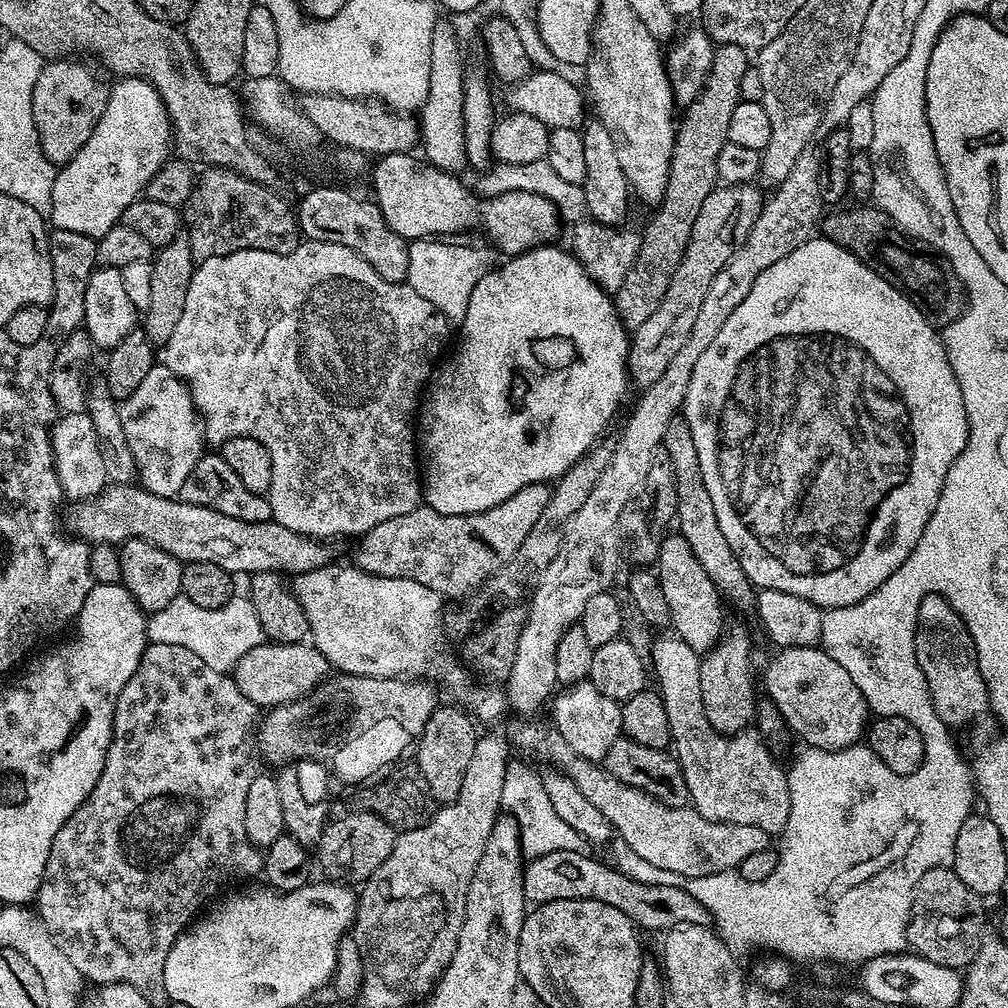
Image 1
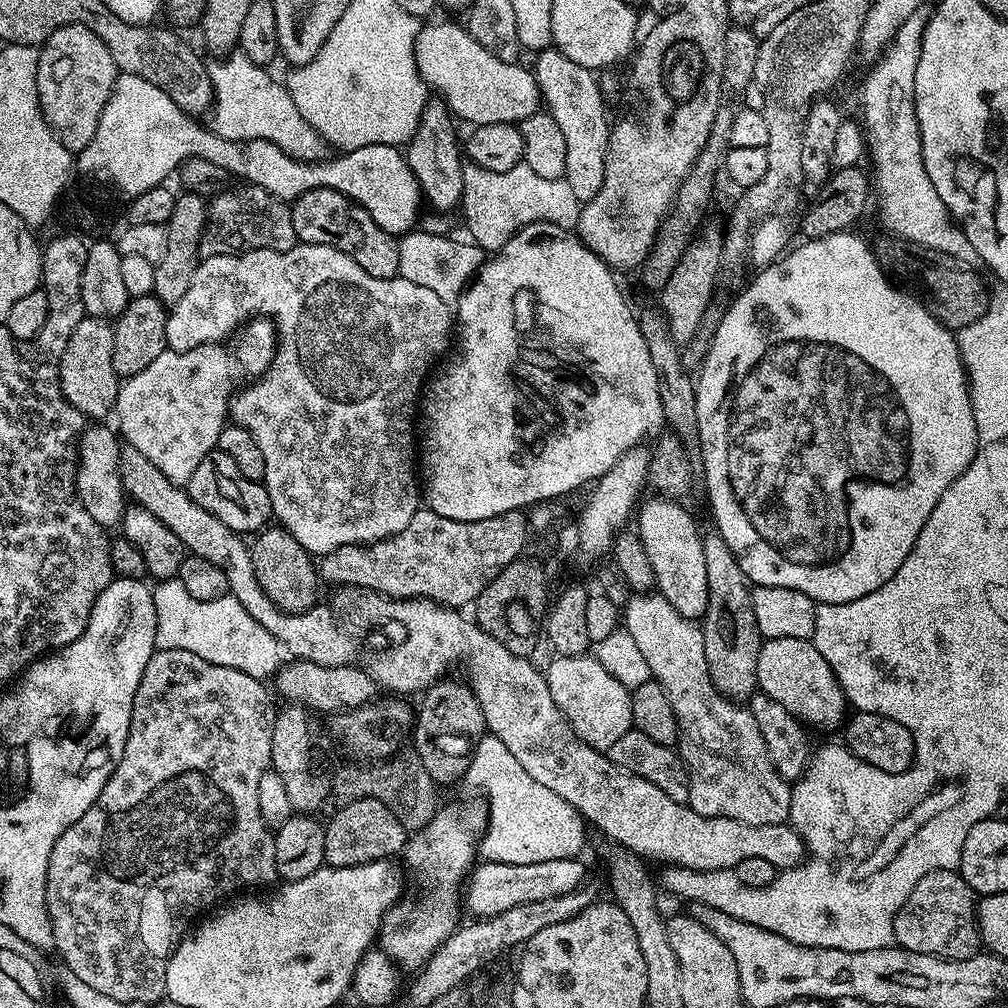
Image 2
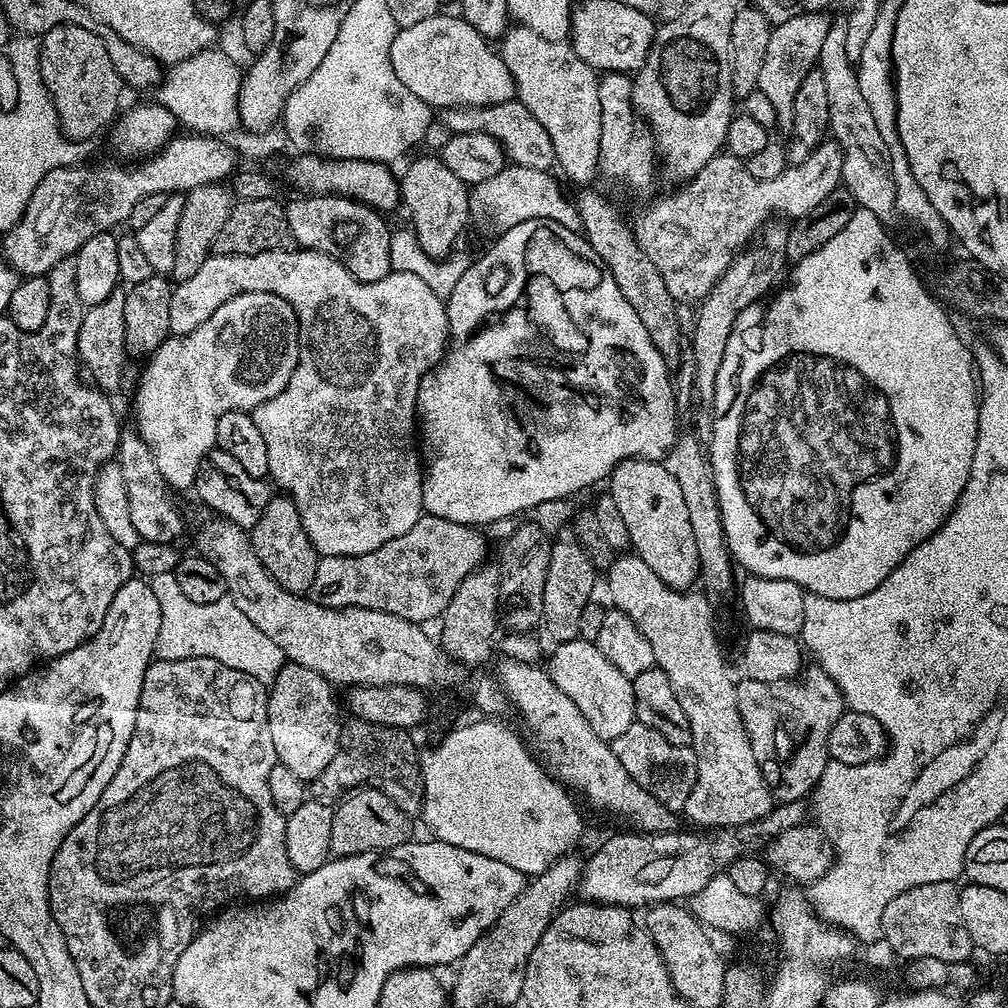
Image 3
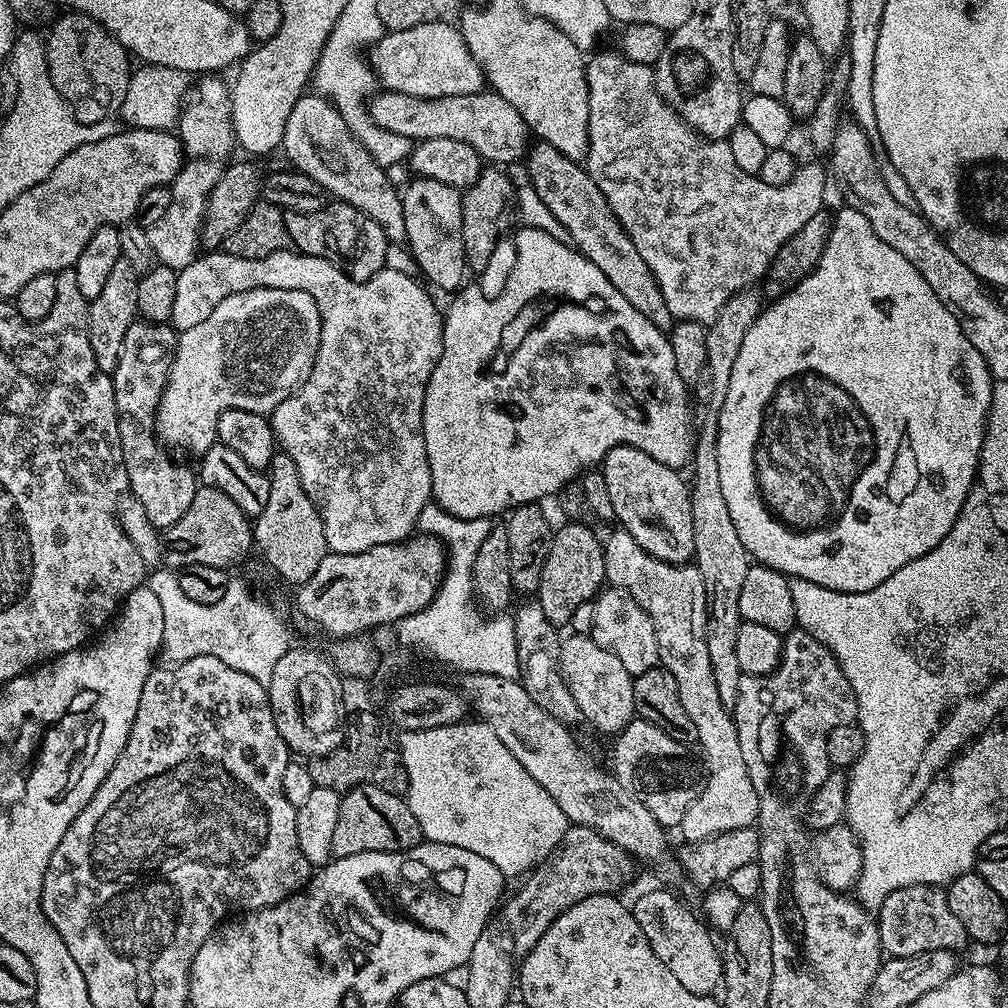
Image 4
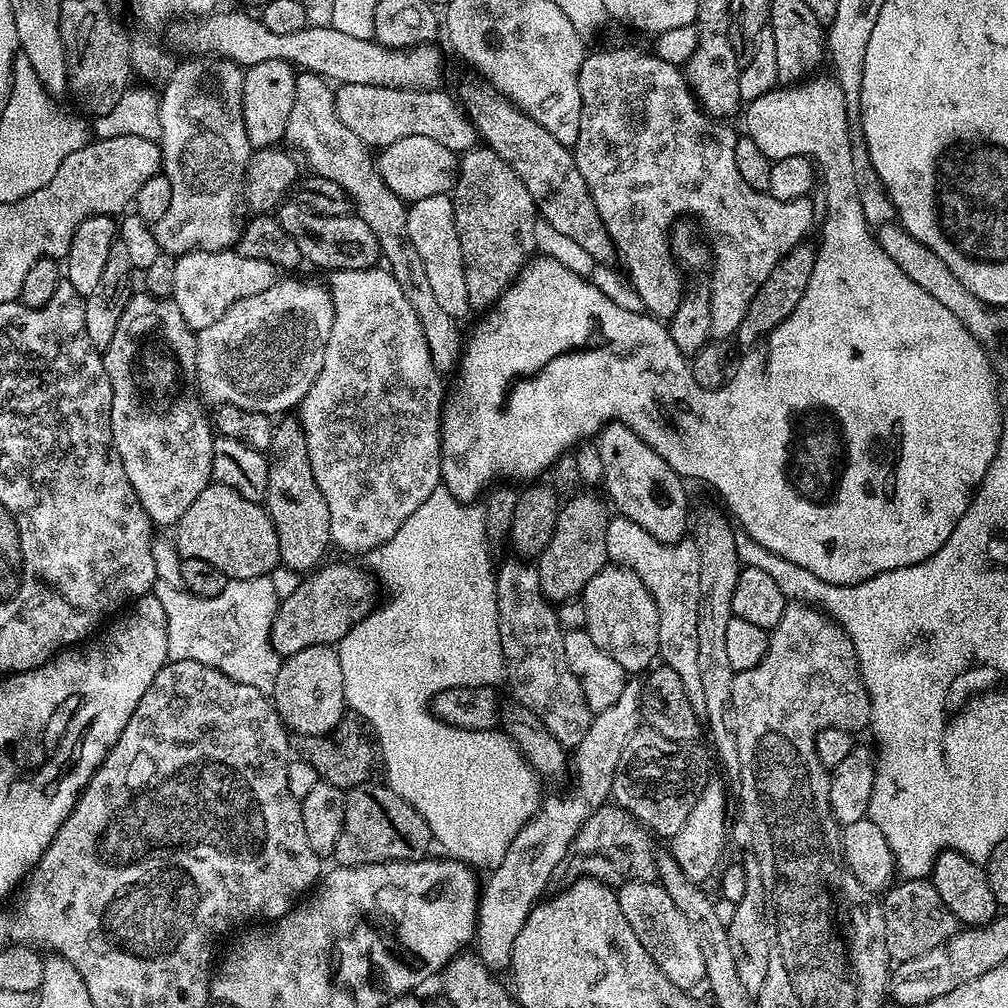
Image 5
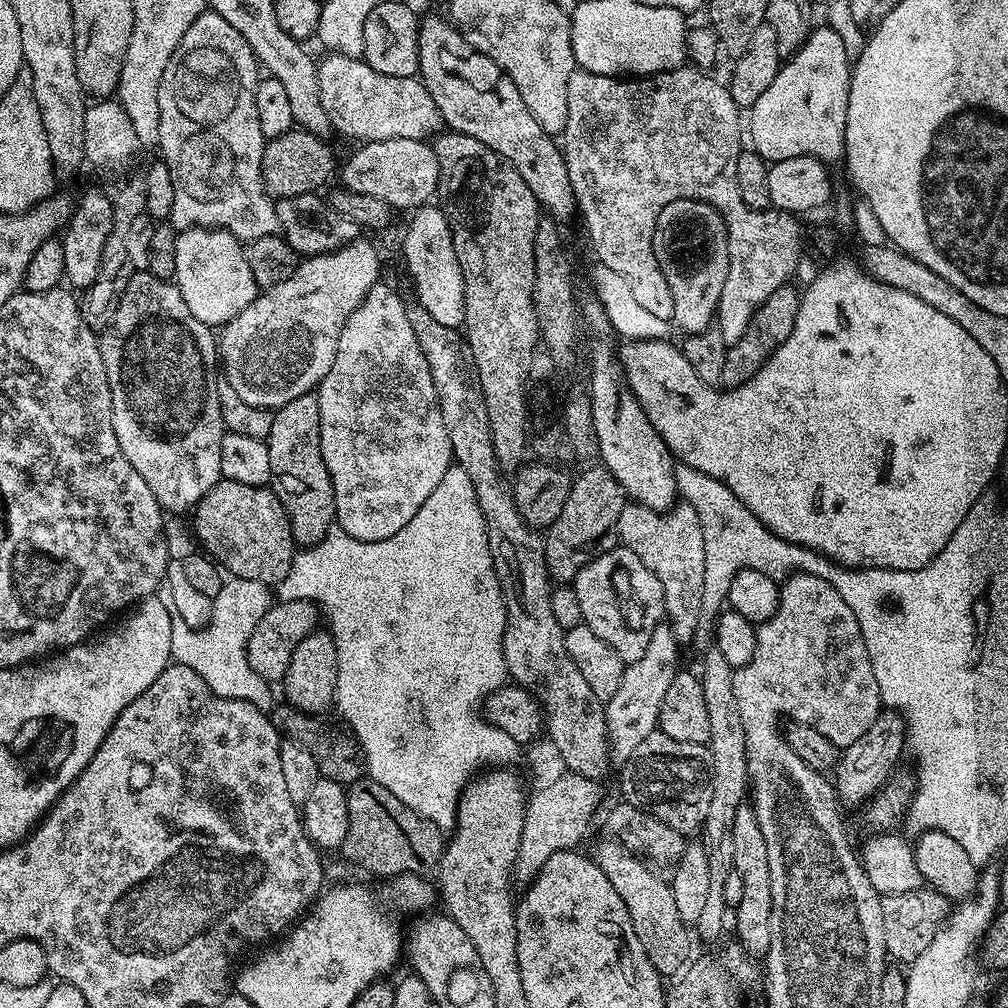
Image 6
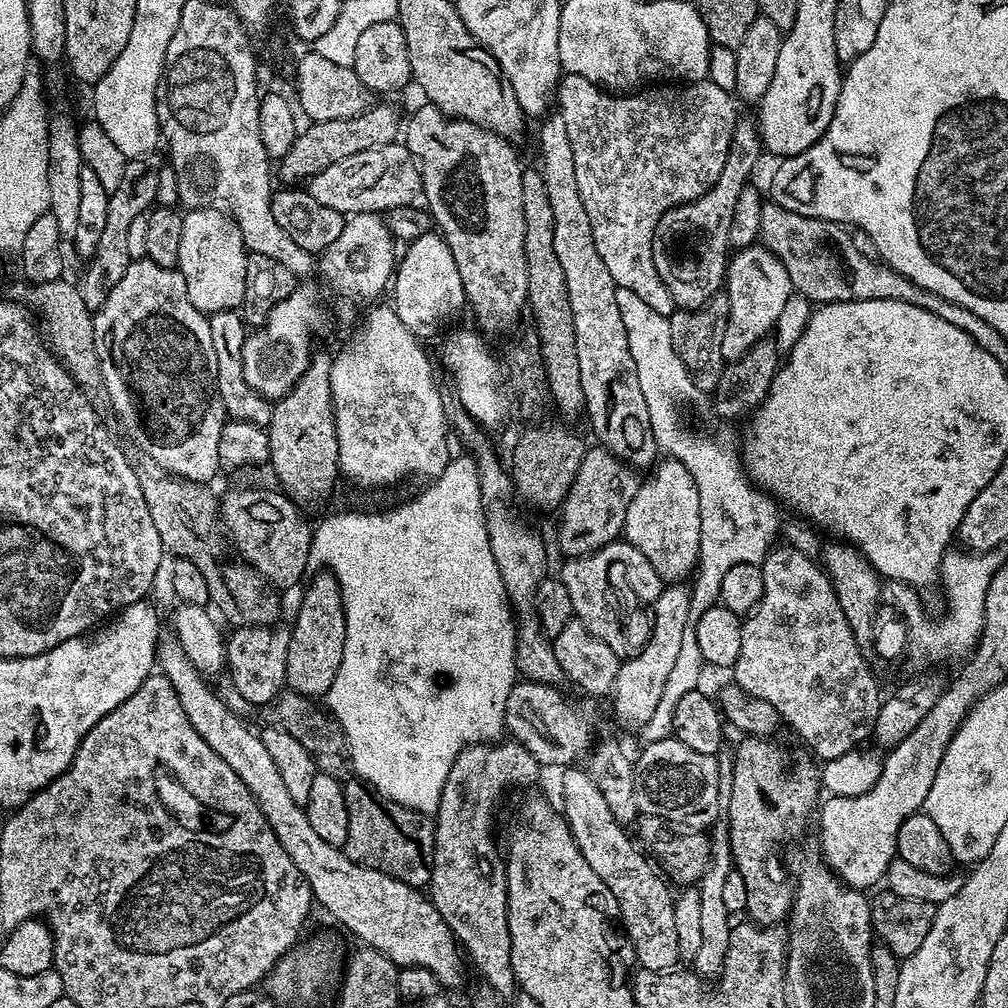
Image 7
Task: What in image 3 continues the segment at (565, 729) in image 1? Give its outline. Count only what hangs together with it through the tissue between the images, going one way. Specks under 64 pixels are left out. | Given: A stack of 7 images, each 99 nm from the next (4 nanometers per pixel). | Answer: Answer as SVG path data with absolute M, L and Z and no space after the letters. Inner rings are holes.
M577 638L556 644L553 649L552 657L546 663L549 678L566 698L570 698L570 702L574 702L574 706L578 706L578 710L582 710L582 718L590 722L598 738L610 742L618 738L618 734L623 734L626 726L637 723L632 677L617 670L595 642Z

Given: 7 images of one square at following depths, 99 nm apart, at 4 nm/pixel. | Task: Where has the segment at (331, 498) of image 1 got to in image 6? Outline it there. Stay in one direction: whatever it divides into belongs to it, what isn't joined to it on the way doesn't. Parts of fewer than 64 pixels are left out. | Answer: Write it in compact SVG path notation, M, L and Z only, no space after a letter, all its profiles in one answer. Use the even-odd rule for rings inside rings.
M185 228L174 246L174 283L198 322L216 330L230 323L258 294L254 270L246 262L244 244L222 228ZM377 282L362 298L362 302L350 314L346 326L342 326L342 334L338 338L338 350L334 354L334 366L324 375L315 396L318 398L318 422L320 423L320 441L322 442L322 462L326 462L326 470L330 474L330 482L334 486L334 506L336 507L335 523L339 531L350 538L358 538L362 542L378 542L398 534L414 514L430 498L430 494L442 482L442 474L453 467L454 457L450 446L450 434L446 434L446 426L442 426L442 410L438 406L438 394L434 390L434 378L430 378L430 366L422 354L422 346L418 346L418 338L414 338L414 330L410 326L410 318L406 318L406 300L400 297L390 285Z

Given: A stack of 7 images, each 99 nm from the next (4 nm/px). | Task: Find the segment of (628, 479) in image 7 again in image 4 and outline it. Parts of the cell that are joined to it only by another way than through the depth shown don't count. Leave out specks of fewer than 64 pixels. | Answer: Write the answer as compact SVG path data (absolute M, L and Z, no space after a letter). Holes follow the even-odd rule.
M564 522L552 534L552 545L542 566L538 599L542 614L551 624L571 625L574 610L589 603L601 591L604 579L604 546L601 537L591 532L584 522Z

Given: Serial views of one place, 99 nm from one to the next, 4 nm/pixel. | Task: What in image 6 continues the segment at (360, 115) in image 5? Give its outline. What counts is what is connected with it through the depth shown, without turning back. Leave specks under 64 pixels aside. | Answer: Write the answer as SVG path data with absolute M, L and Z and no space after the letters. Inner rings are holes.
M328 54L324 61L321 59L318 64L318 94L322 98L322 110L326 110L333 129L356 140L355 142L390 138L427 141L435 137L442 128L440 111L438 106L434 106L434 98L430 98L430 90L426 90L423 80L416 76L390 78L386 74L378 74L378 70L374 70L363 58Z

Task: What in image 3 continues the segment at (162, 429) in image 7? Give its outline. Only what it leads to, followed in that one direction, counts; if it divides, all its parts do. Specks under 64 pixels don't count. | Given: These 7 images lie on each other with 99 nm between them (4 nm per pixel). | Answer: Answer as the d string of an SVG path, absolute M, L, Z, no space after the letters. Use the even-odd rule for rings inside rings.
M121 427L115 459L120 464L126 480L130 517L141 540L163 544L176 542L176 539L184 532L184 520L180 517L180 508L172 501L173 489L169 488L168 483L162 478L162 470L158 470L158 462L154 462L154 454L150 454L150 446L142 442L135 427Z

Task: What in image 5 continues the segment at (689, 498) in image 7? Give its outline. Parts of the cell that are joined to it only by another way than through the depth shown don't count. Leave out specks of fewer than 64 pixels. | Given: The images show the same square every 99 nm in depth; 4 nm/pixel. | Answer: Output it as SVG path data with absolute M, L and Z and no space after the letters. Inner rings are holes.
M619 514L613 515L606 526L606 554L609 561L621 568L634 570L650 590L654 606L658 606L659 659L682 678L690 706L703 709L701 670L698 667L698 606L699 606L699 552L695 539L685 538L676 544L658 542L654 534L646 534L638 522Z

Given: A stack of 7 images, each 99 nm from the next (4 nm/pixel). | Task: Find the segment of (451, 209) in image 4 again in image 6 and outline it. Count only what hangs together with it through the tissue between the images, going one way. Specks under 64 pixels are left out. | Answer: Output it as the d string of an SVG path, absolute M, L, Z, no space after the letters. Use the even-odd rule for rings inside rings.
M429 202L411 213L412 221L404 232L404 260L408 263L408 272L412 275L412 284L416 287L414 299L431 314L442 326L459 329L464 323L464 283L462 282L462 266L458 266L458 258L454 254L454 242L450 234L450 226L443 208Z

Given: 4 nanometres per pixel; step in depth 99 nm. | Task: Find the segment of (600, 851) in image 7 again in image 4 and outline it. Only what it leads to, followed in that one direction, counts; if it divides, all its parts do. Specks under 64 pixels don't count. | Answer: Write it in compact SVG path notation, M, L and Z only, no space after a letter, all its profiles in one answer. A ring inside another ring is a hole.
M660 888L644 892L631 909L638 926L642 926L642 934L646 934L646 942L650 942L650 950L662 958L663 964L682 986L686 986L686 990L690 990L690 994L707 996L721 987L724 962L717 941L716 944L712 941L713 933L709 925L705 921L704 925L674 893L663 892Z

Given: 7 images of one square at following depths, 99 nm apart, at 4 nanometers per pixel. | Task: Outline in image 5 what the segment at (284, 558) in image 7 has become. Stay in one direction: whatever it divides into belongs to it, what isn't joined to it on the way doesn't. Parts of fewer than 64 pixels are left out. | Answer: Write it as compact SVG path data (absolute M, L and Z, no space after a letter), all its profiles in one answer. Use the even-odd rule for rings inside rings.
M208 484L206 490L194 498L186 514L182 514L174 532L175 548L183 559L202 558L202 562L218 566L229 581L271 577L272 571L280 564L278 534L267 507L261 501L242 498L238 490L230 490L225 484Z

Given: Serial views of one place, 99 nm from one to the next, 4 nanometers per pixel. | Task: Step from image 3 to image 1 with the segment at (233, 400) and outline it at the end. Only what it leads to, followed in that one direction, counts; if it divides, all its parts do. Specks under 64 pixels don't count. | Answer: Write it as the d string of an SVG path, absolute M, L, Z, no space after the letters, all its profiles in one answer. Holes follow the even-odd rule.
M154 366L150 374L146 374L145 380L138 385L138 390L134 390L134 394L130 394L127 400L123 401L122 412L126 442L130 442L130 454L134 454L139 487L162 498L179 497L190 470L194 470L194 466L206 452L206 444L202 439L202 421L192 405L187 383L178 379L170 369Z

